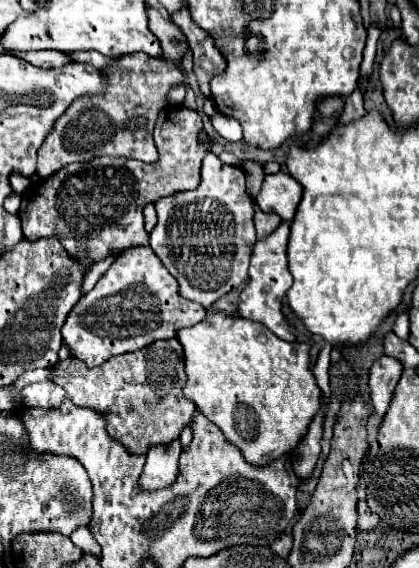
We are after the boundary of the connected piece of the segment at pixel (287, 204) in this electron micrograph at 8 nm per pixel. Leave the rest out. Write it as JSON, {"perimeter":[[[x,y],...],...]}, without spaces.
{"perimeter":[[[277,172],[271,176],[265,176],[261,192],[257,194],[255,202],[263,212],[275,212],[281,216],[281,220],[291,222],[295,216],[295,208],[299,206],[303,196],[303,188],[297,180],[293,180],[289,174]]]}

